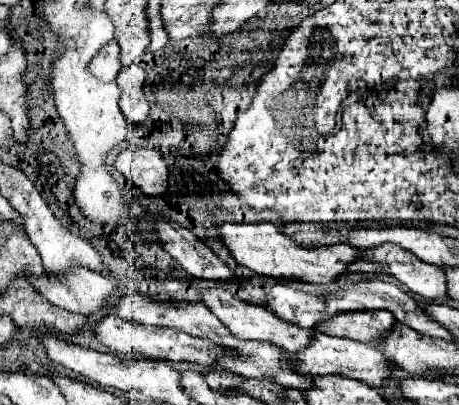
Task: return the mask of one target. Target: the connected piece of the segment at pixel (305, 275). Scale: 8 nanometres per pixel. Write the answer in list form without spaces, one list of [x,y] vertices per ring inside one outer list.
[[[252,222],[252,224],[220,224],[220,234],[224,244],[230,248],[232,256],[238,264],[250,268],[256,274],[272,276],[272,278],[296,278],[312,284],[328,284],[338,274],[346,272],[348,260],[356,256],[356,248],[348,244],[332,244],[332,246],[318,246],[314,250],[300,248],[294,240],[286,234],[278,232],[272,222]]]

